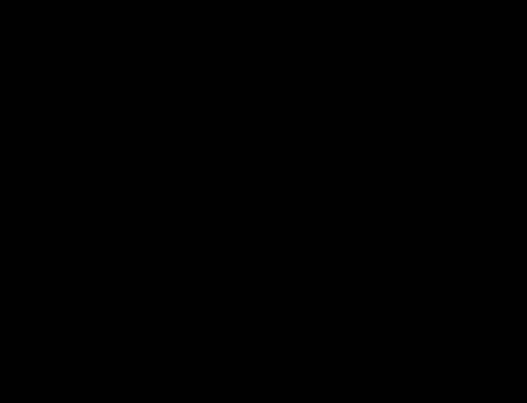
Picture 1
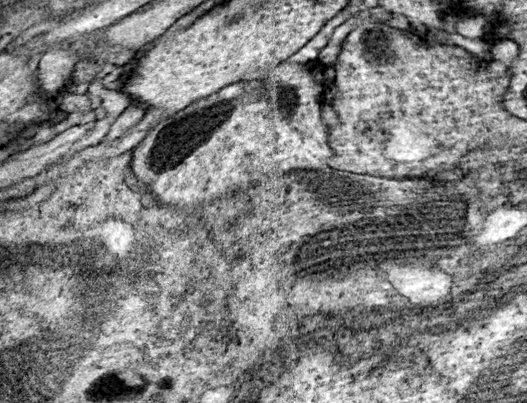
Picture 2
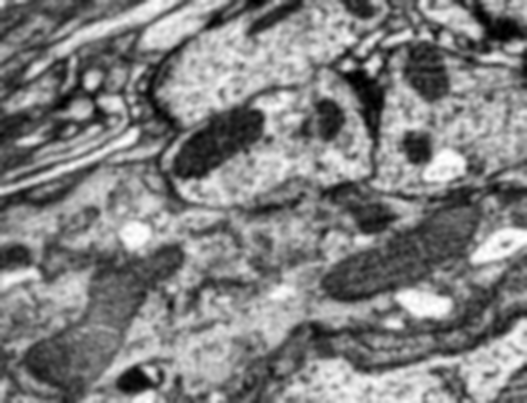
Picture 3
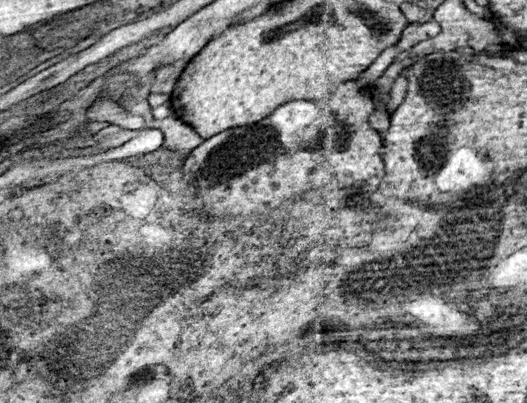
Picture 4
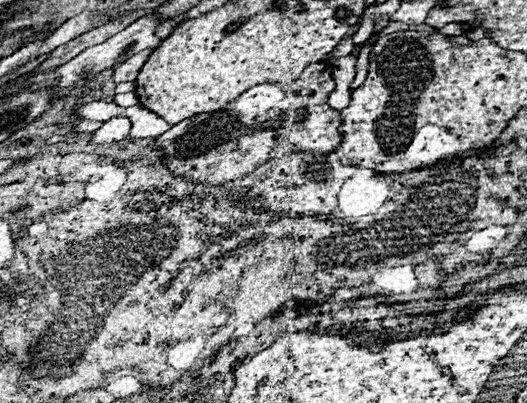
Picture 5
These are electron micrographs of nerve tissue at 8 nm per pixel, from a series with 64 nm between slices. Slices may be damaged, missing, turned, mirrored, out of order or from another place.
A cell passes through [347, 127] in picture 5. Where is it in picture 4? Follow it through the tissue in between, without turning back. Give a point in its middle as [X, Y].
[467, 126]

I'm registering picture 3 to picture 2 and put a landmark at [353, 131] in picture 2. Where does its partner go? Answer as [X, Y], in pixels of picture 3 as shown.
[398, 151]

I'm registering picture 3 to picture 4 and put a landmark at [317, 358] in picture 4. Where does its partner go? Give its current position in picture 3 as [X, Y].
[310, 354]

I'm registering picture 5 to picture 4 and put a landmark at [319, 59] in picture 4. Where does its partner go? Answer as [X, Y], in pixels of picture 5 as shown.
[284, 45]

